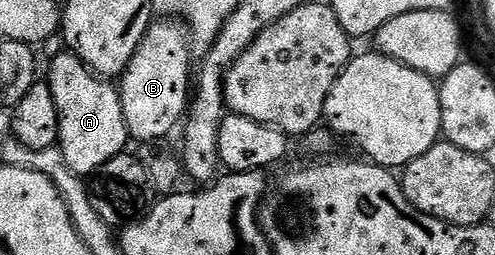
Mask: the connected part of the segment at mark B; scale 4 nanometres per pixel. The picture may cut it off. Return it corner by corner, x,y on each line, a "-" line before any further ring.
176,21
153,22
118,83
122,117
129,136
137,144
167,140
168,134
176,126
176,130
181,126
190,107
190,72
193,67
194,55
185,28

